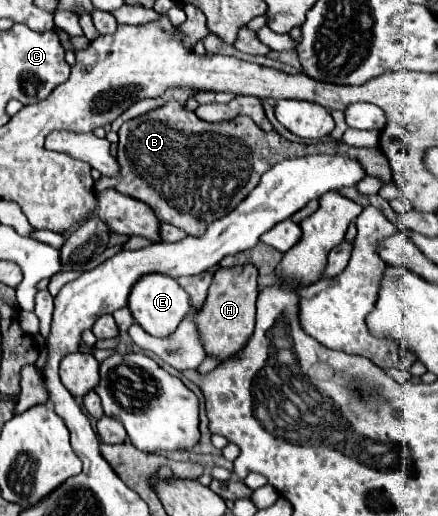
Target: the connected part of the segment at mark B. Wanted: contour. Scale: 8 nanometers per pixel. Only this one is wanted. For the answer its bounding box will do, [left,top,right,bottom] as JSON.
[94,103,350,235]

